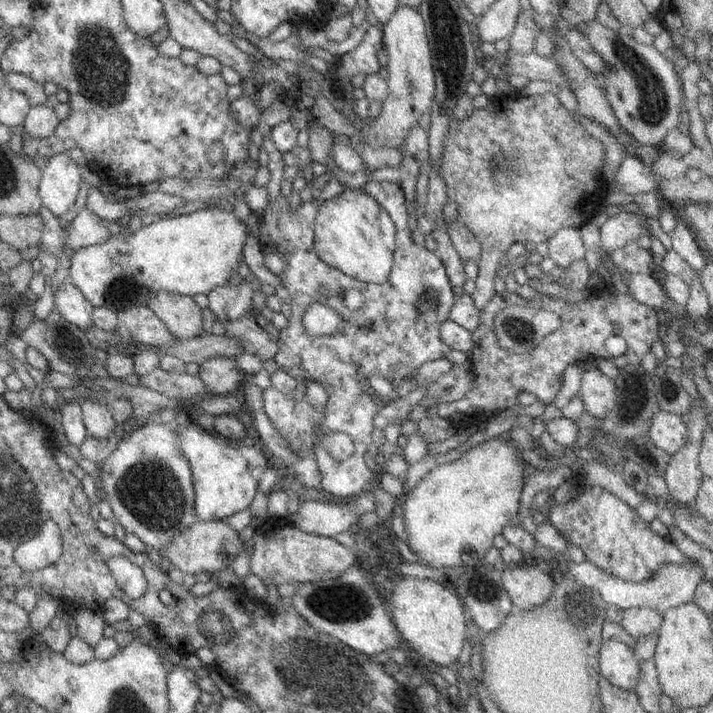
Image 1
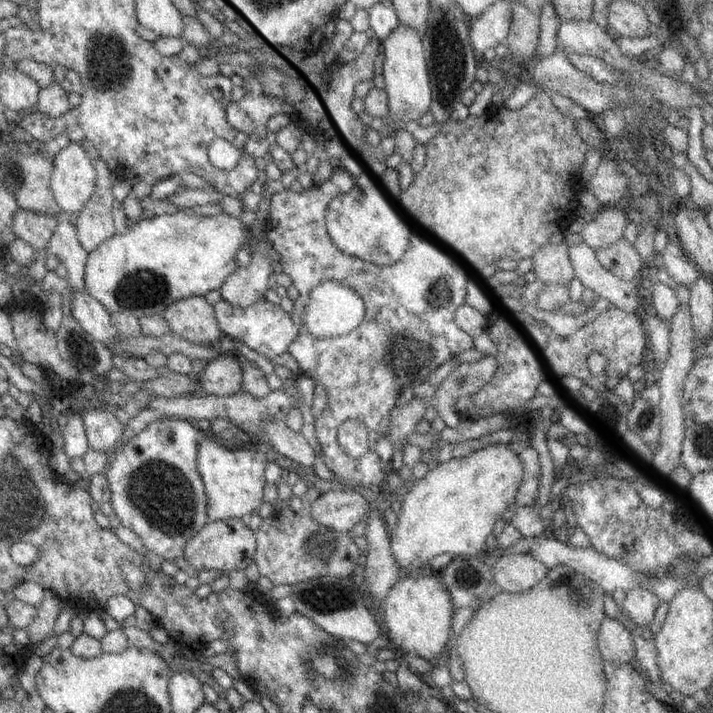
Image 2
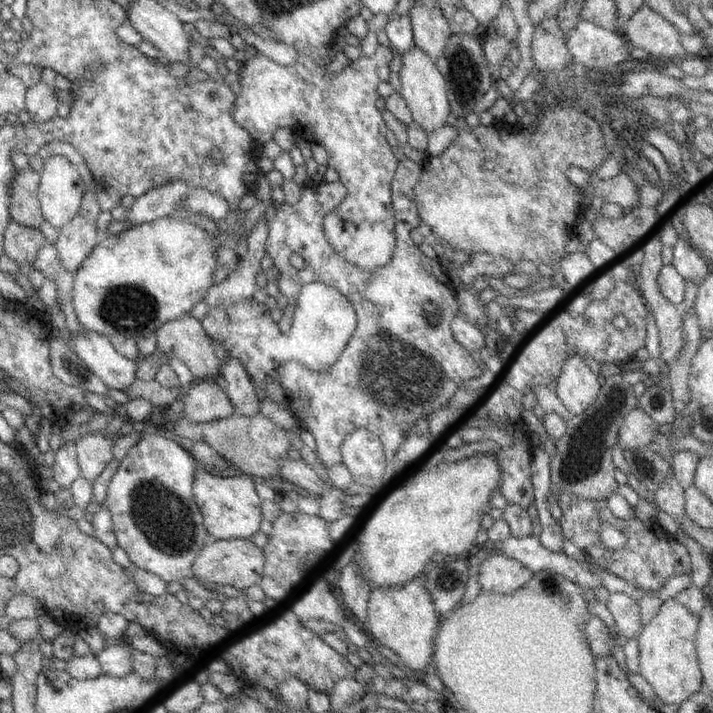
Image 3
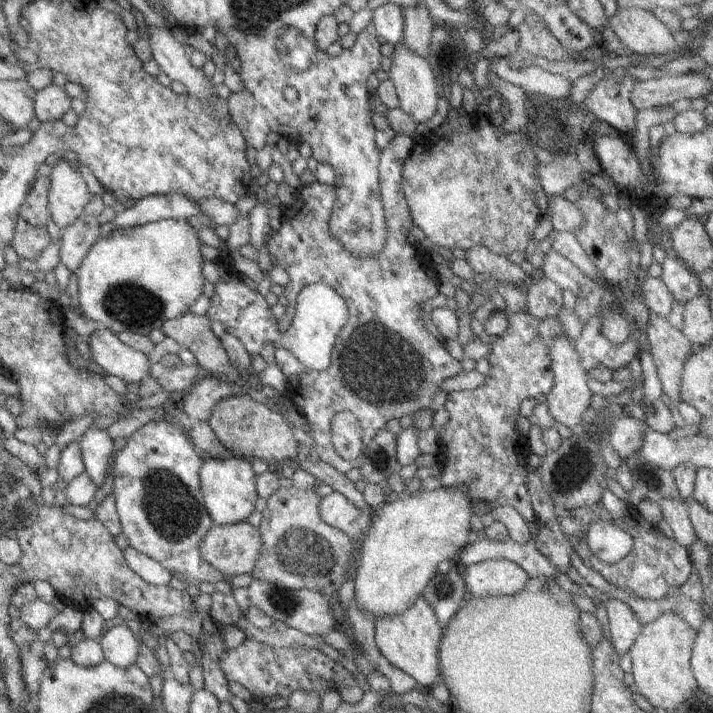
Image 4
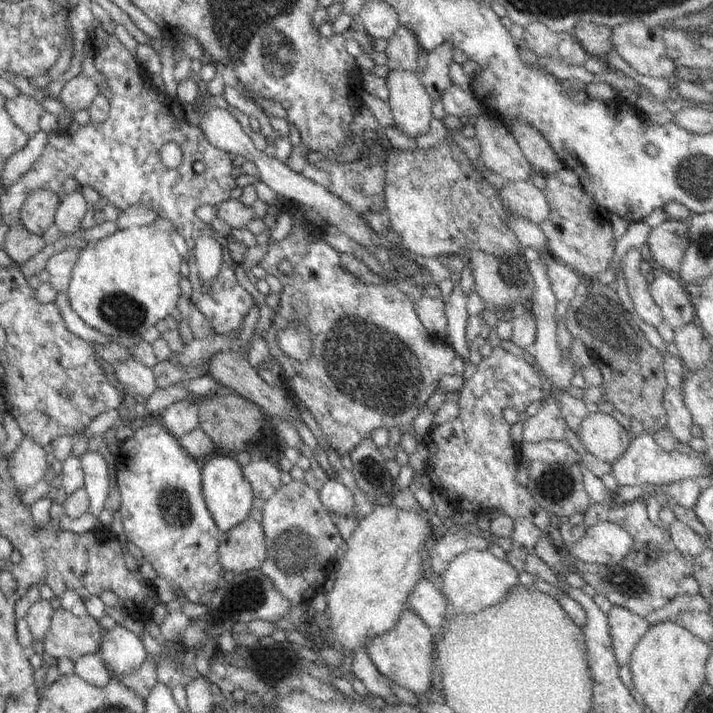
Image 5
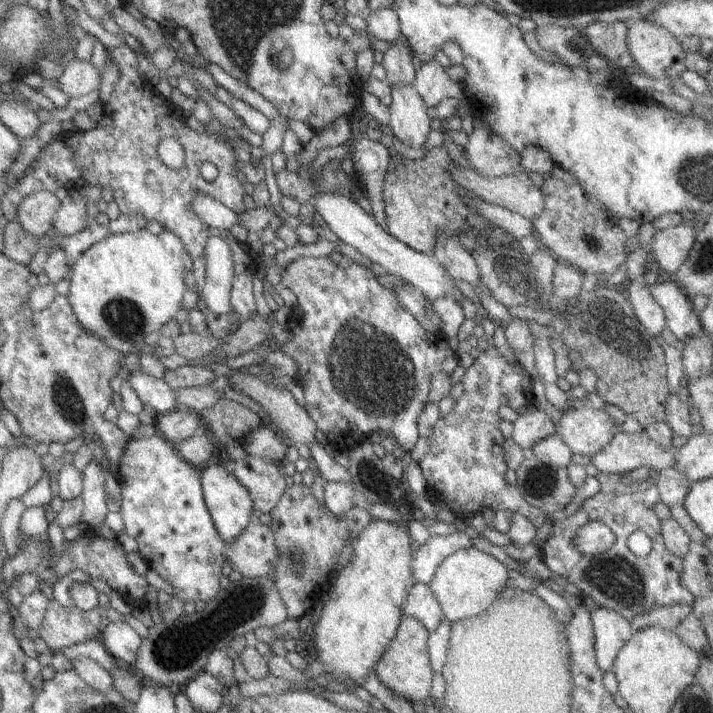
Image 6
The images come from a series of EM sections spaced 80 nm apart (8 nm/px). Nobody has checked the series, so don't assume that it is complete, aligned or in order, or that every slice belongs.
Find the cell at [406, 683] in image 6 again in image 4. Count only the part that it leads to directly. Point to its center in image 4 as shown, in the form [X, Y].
[409, 641]

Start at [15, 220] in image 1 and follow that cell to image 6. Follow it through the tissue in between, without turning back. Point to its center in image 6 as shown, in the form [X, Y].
[19, 247]

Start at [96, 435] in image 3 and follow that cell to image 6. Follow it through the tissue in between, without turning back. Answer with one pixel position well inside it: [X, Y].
[92, 490]

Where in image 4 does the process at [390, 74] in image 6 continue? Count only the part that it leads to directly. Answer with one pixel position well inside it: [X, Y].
[418, 24]

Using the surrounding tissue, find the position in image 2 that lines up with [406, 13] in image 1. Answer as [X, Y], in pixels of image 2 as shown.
[408, 22]

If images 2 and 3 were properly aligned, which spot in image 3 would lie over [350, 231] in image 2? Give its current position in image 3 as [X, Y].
[341, 240]

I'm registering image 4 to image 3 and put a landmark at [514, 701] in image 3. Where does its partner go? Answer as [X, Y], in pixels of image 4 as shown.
[518, 701]

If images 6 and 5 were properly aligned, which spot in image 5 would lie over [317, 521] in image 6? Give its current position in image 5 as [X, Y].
[314, 517]

